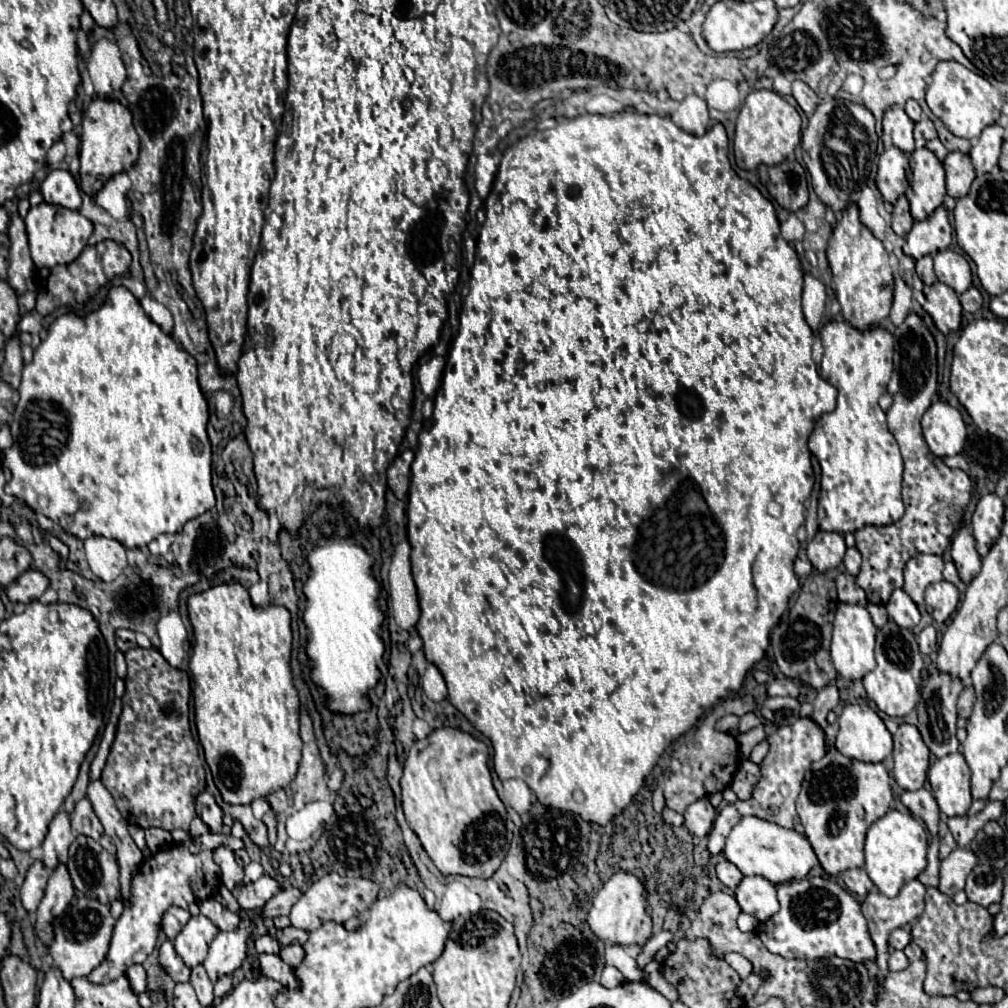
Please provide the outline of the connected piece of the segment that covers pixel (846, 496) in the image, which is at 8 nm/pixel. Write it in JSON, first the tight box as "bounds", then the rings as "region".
{"bounds":[808,321,904,533],"region":[[[830,321],[820,331],[820,341],[824,345],[824,357],[820,375],[830,385],[838,389],[838,405],[832,413],[822,415],[814,431],[810,433],[808,447],[810,453],[818,459],[822,479],[820,479],[820,499],[818,499],[818,523],[824,531],[834,533],[854,533],[866,525],[886,527],[896,523],[904,515],[904,503],[900,497],[902,485],[902,457],[896,439],[886,427],[886,415],[878,405],[880,395],[886,391],[892,373],[892,353],[894,353],[894,339],[886,329],[870,329],[866,333],[854,329],[846,321]]]}

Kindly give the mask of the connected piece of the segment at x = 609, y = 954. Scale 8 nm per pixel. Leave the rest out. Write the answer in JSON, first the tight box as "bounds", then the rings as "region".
{"bounds":[606,943,644,983],"region":[[[614,943],[606,945],[606,965],[620,969],[624,979],[630,983],[644,981],[644,973],[638,969],[634,957],[628,953],[628,949],[624,949],[620,945],[614,945]]]}

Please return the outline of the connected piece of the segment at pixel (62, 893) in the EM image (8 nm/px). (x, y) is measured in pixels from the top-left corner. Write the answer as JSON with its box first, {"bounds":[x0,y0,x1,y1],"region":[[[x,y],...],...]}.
{"bounds":[36,867,74,945],"region":[[[56,867],[48,879],[46,895],[38,907],[38,921],[36,921],[36,935],[38,939],[48,945],[54,937],[52,921],[64,913],[70,899],[74,897],[74,885],[68,873],[68,867]]]}

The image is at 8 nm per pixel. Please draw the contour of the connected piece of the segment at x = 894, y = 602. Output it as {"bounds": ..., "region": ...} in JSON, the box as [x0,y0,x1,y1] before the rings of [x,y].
{"bounds":[886,589,920,629],"region":[[[896,589],[892,593],[890,601],[886,603],[886,611],[888,611],[888,617],[894,619],[894,623],[898,623],[898,627],[912,629],[920,623],[920,611],[916,603],[906,595],[904,589]]]}

